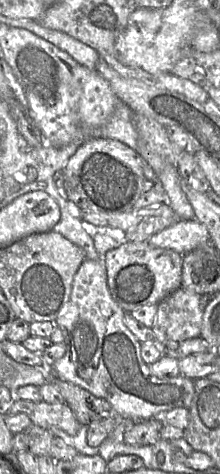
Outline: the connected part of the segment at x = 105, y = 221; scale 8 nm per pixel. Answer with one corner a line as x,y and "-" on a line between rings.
164,203
123,214
98,214
92,212
78,213
84,223
95,227
120,229
124,232
135,227
146,218
174,215
174,211
170,205

